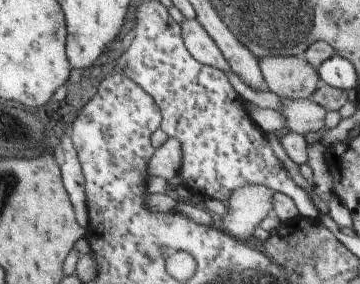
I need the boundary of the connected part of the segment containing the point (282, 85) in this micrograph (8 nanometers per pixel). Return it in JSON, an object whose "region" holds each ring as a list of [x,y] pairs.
{"region":[[[269,54],[259,62],[266,88],[281,99],[312,98],[322,83],[319,70],[304,56]]]}

